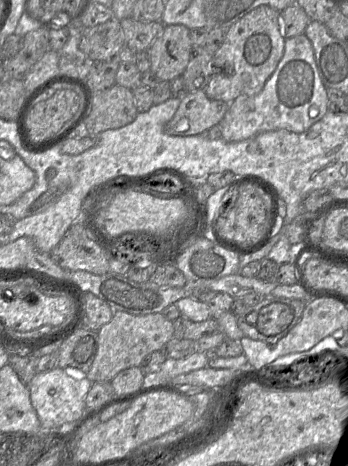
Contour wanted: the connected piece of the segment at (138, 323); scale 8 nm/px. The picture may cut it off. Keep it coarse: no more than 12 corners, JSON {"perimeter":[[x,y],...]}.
{"perimeter":[[117,311],[86,377],[110,382],[174,337],[162,313]]}

